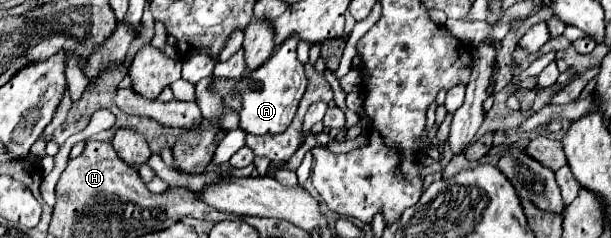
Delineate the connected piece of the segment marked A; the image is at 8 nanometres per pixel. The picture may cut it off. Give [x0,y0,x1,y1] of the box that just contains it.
[209,35,307,135]

